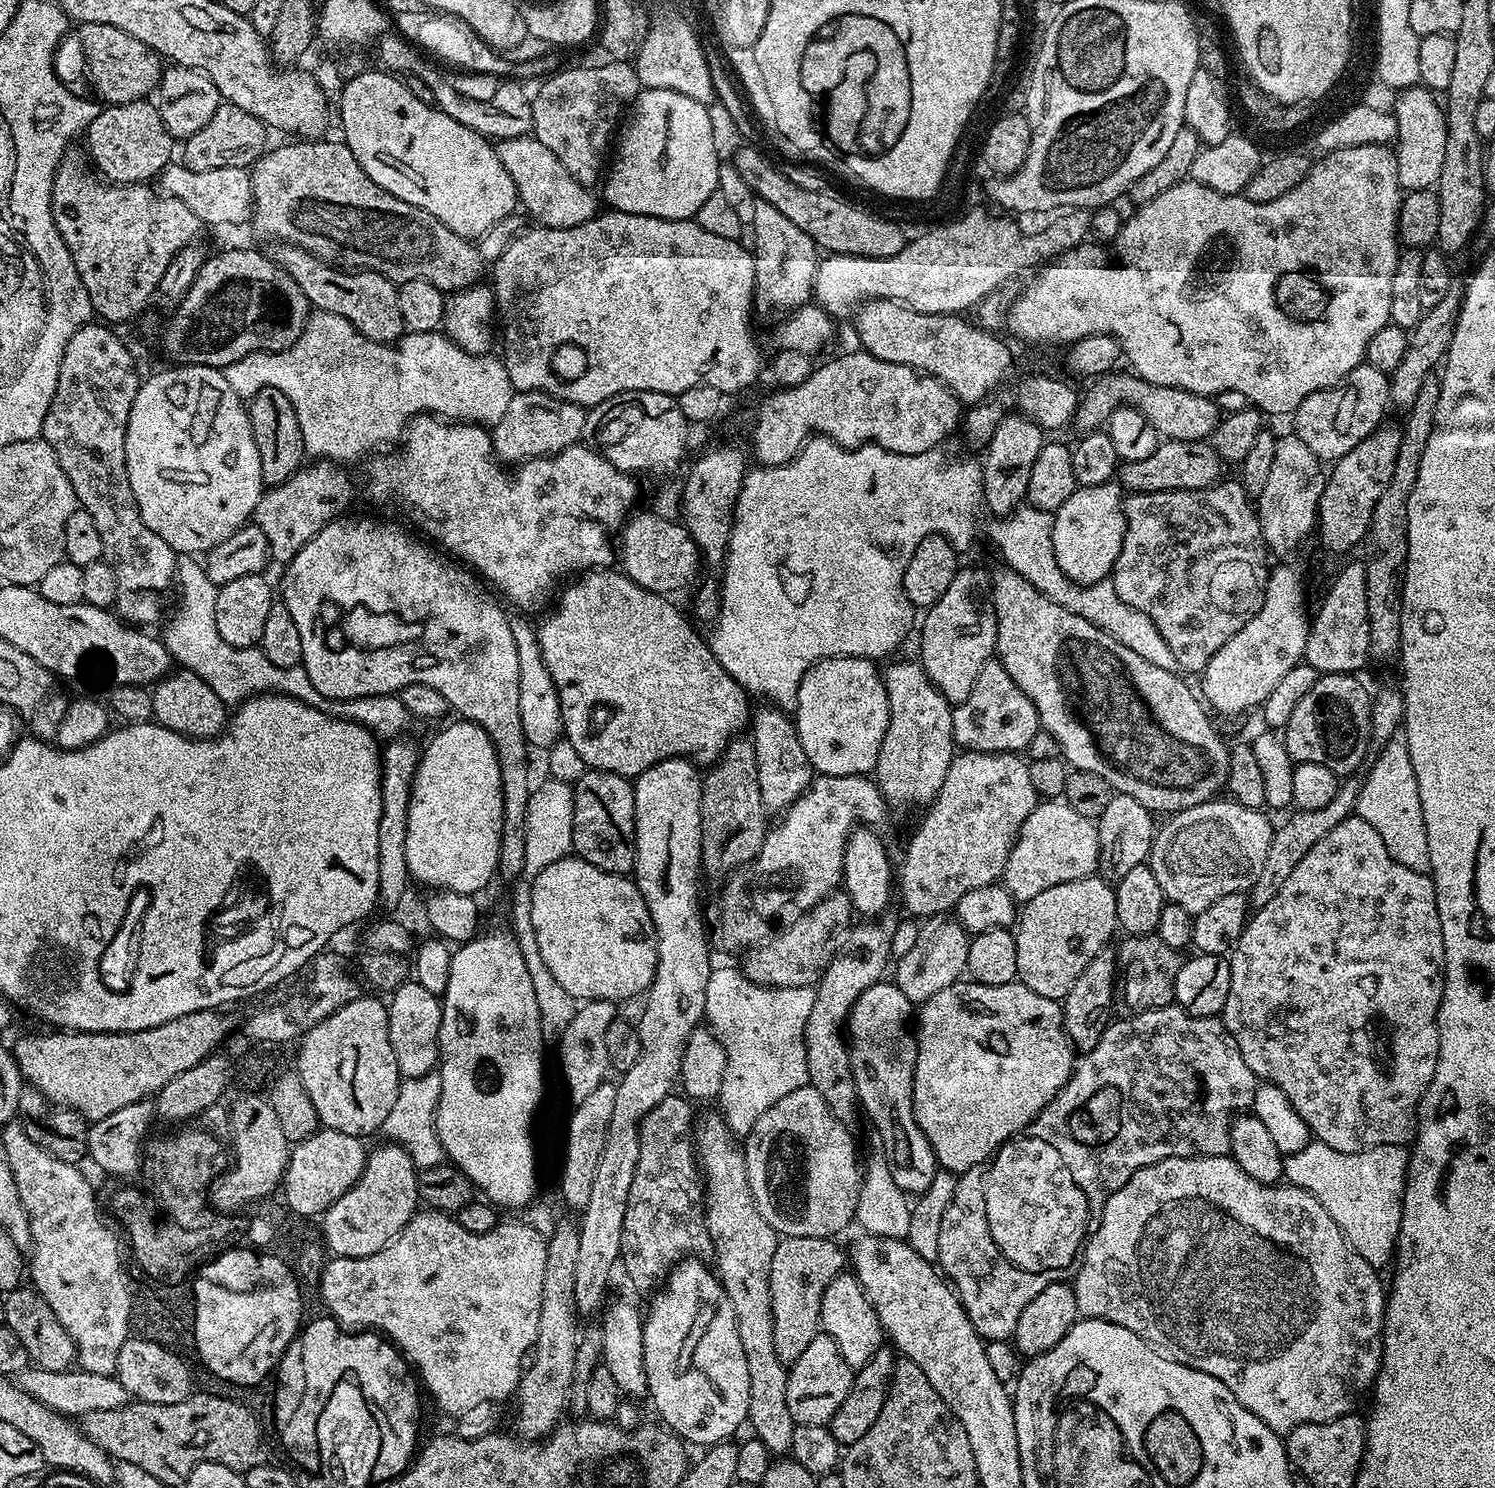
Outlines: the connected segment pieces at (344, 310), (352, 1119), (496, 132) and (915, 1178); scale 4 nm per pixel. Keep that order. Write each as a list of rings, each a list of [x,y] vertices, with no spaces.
[[[277,243],[275,247],[276,249],[270,252],[271,259],[275,260],[279,268],[286,270],[286,274],[290,274],[290,278],[294,278],[294,282],[298,282],[298,286],[302,286],[302,294],[306,294],[309,305],[313,309],[338,314],[342,318],[346,318],[366,338],[379,344],[392,344],[405,335],[406,329],[402,322],[402,310],[398,310],[397,285],[393,281],[387,280],[377,272],[345,270],[335,267],[306,250],[295,248],[293,244]]]
[[[361,994],[354,1002],[350,1002],[346,1006],[342,1006],[334,1014],[330,1014],[330,1018],[326,1018],[322,1022],[318,1022],[309,1030],[299,1041],[300,1053],[296,1056],[296,1064],[294,1070],[302,1078],[302,1086],[306,1086],[306,1094],[310,1094],[310,1102],[314,1102],[314,1110],[318,1110],[318,1118],[321,1125],[326,1128],[333,1128],[342,1134],[350,1134],[361,1138],[368,1138],[371,1132],[379,1133],[386,1122],[386,1116],[390,1114],[390,1110],[397,1101],[398,1092],[402,1077],[398,1070],[398,1061],[394,1058],[394,1046],[390,1046],[390,1030],[388,1029],[388,1005],[382,999],[375,1000],[374,997],[368,996],[372,994]]]
[[[385,34],[379,37],[376,46],[376,56],[380,59],[379,67],[381,69],[392,74],[417,76],[426,86],[430,86],[430,90],[434,94],[435,107],[450,114],[450,118],[454,118],[454,122],[462,122],[462,126],[474,130],[480,136],[488,137],[493,142],[526,136],[532,132],[532,102],[529,93],[524,93],[523,86],[515,84],[515,82],[520,83],[515,79],[498,85],[485,100],[475,100],[472,96],[463,96],[462,93],[456,92],[455,86],[438,69],[431,68],[426,61],[420,60],[421,53],[414,50],[413,45],[403,36]]]
[[[895,982],[870,986],[848,1013],[846,1039],[856,1099],[863,1115],[865,1112],[869,1122],[880,1131],[880,1144],[884,1147],[880,1148],[891,1177],[904,1193],[924,1193],[938,1173],[938,1161],[912,1113],[914,1070],[918,1058],[912,1001],[902,994]]]

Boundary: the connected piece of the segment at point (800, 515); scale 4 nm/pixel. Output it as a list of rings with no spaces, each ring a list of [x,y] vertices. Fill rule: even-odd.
[[[819,434],[813,435],[804,447],[783,466],[756,466],[745,475],[740,493],[736,499],[736,515],[732,518],[732,533],[728,539],[728,552],[724,556],[722,571],[724,581],[718,584],[720,612],[714,621],[710,647],[721,666],[736,679],[745,692],[753,697],[765,696],[781,710],[795,709],[800,680],[820,660],[831,660],[834,656],[862,656],[873,662],[879,656],[888,656],[904,640],[912,628],[912,619],[917,619],[917,609],[904,593],[904,571],[914,546],[927,536],[944,536],[958,550],[972,544],[976,536],[976,515],[984,508],[984,487],[982,486],[981,461],[948,460],[932,452],[917,456],[894,454],[876,444],[863,444],[860,448],[843,448],[833,440]]]

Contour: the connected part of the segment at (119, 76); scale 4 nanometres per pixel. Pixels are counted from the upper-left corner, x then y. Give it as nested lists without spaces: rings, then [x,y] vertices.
[[[81,24],[78,31],[80,31],[80,52],[84,55],[88,76],[96,87],[95,95],[105,105],[143,100],[157,91],[162,73],[162,60],[153,48],[146,46],[146,42],[138,42],[134,34],[118,30],[118,26]]]

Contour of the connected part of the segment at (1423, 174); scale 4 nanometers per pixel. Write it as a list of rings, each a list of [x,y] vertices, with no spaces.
[[[1423,86],[1405,88],[1399,93],[1394,107],[1397,134],[1394,144],[1398,162],[1398,182],[1401,189],[1417,192],[1423,188],[1432,190],[1440,183],[1442,162],[1446,162],[1446,118],[1444,108],[1435,95]]]

